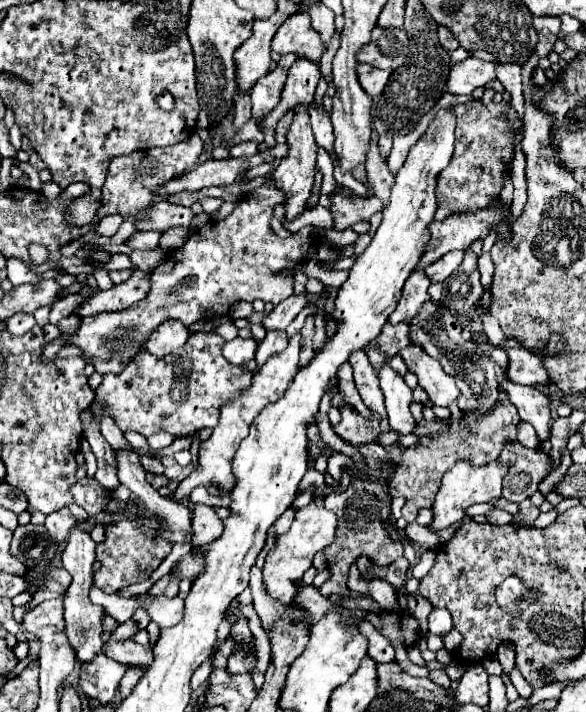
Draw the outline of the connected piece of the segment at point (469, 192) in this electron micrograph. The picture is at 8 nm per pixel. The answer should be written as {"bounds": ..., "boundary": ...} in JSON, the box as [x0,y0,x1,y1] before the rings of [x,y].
{"bounds":[436,100,522,220],"boundary":[[[470,100],[456,104],[456,108],[452,106],[452,114],[456,114],[456,148],[450,164],[438,176],[436,220],[458,212],[484,210],[498,200],[506,180],[504,172],[508,178],[512,176],[514,144],[522,132],[522,118],[506,100],[498,104],[492,100],[488,106],[484,106],[482,100]]]}

